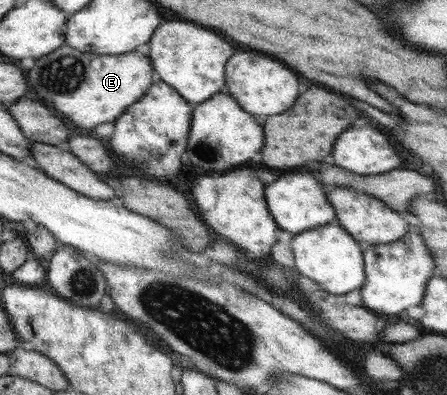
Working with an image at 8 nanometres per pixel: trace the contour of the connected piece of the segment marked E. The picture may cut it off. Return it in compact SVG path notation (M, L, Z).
M67 43L59 49L56 53L52 52L52 55L35 58L34 67L27 71L27 82L32 86L32 97L80 129L92 129L101 123L115 122L156 81L151 59L137 51L124 55L96 55L76 51Z

